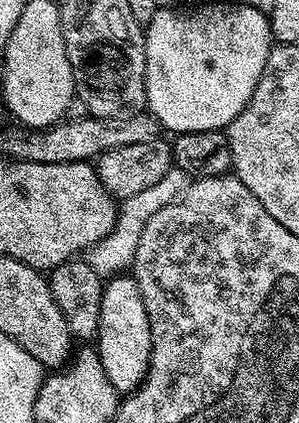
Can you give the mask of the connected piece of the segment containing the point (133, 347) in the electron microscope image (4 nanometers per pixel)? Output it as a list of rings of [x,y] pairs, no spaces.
[[[118,274],[103,287],[95,347],[103,362],[103,371],[118,394],[133,392],[145,381],[153,349],[151,326],[143,306],[143,294],[139,294],[139,286],[131,274]]]

